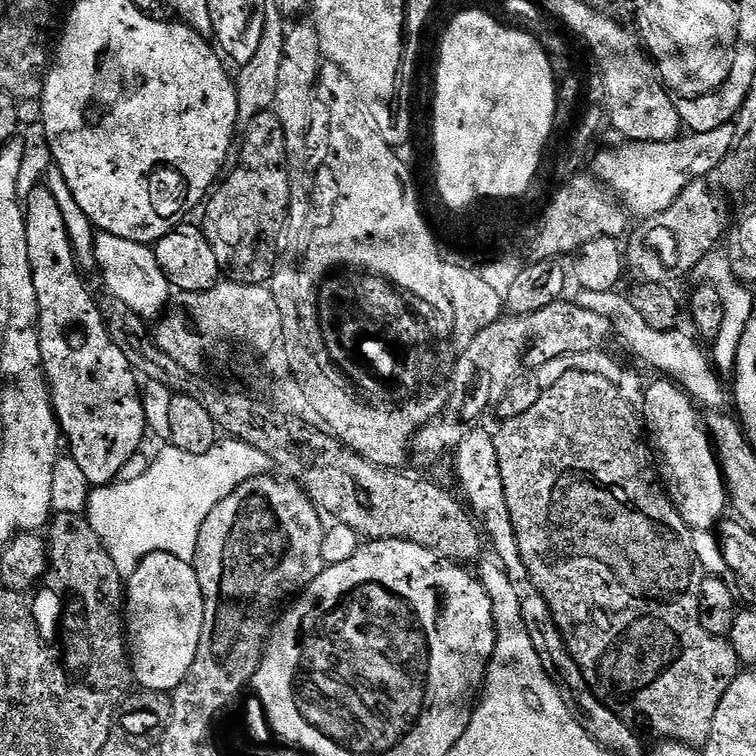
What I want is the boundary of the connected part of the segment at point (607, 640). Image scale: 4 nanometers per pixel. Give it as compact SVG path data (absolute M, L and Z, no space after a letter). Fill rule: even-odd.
M570 372L558 378L554 386L541 391L538 402L534 402L526 414L518 414L518 418L503 421L499 426L501 428L494 432L498 470L502 470L506 506L510 506L510 522L514 522L514 534L518 538L522 562L526 562L526 570L538 594L546 598L546 606L550 606L550 614L554 614L554 622L574 662L578 662L582 674L586 674L590 690L594 690L596 697L610 706L610 710L614 710L614 714L618 714L618 718L627 724L641 729L649 728L654 735L660 736L656 738L664 742L679 742L690 748L703 749L712 733L714 714L718 714L718 702L722 702L722 694L730 690L730 682L734 682L734 678L740 675L742 665L731 643L724 636L707 633L699 621L699 587L706 573L694 550L693 531L686 526L686 522L682 522L654 467L654 456L646 443L646 432L637 409L632 408L626 400L621 385L608 382L602 374Z

